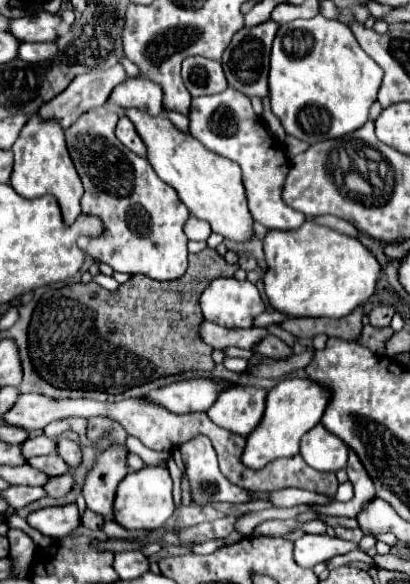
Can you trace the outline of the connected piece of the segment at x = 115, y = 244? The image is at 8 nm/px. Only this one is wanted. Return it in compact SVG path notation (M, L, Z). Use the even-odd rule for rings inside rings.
M110 107L86 111L66 129L66 143L76 171L84 183L82 211L100 217L106 233L98 239L80 237L78 245L86 255L108 263L114 271L142 273L158 281L170 281L184 275L188 265L188 238L184 235L188 207L180 201L174 187L164 183L152 165L126 149L114 135L118 113Z

